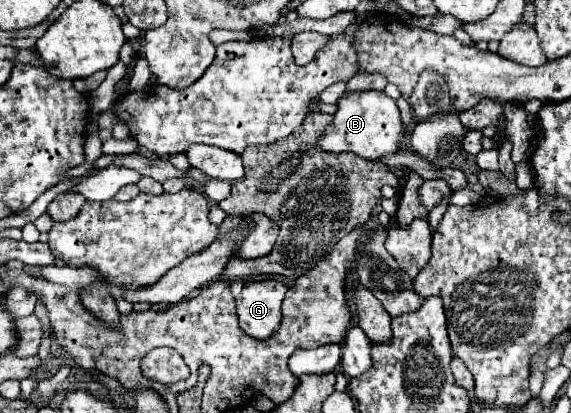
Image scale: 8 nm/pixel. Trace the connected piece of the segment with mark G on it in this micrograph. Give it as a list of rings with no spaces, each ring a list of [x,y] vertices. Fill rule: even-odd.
[[[276,279],[248,281],[242,293],[236,297],[236,313],[240,329],[254,337],[270,337],[282,319],[280,305],[286,293],[286,285]]]

